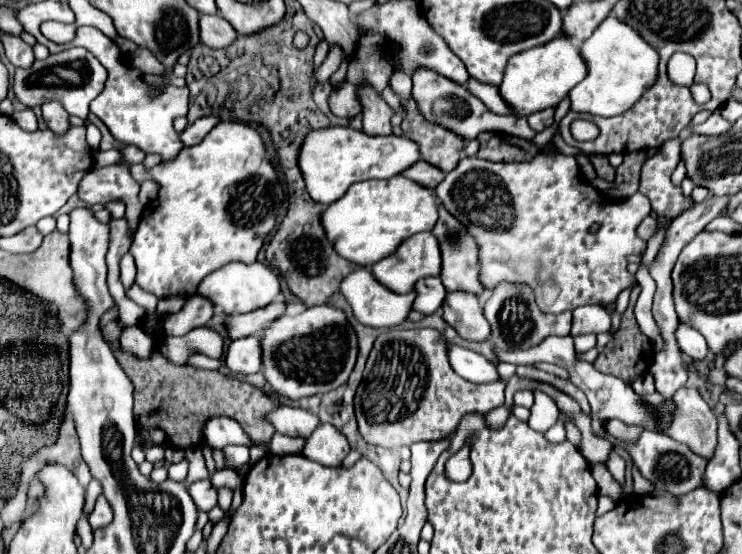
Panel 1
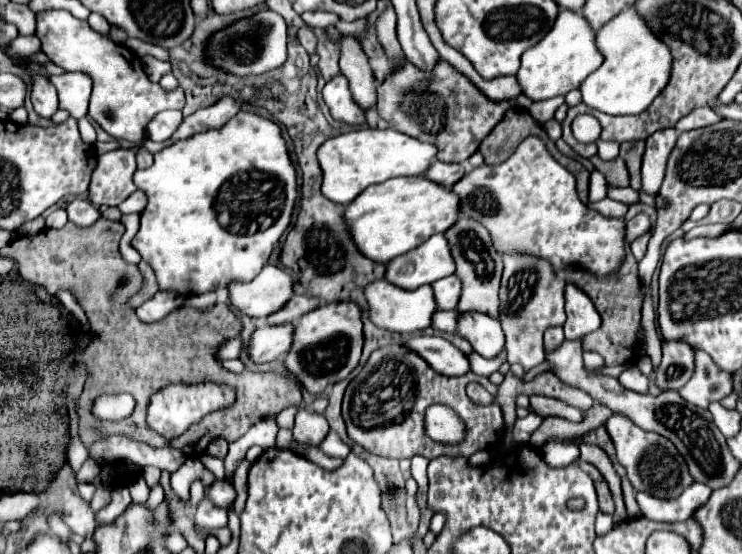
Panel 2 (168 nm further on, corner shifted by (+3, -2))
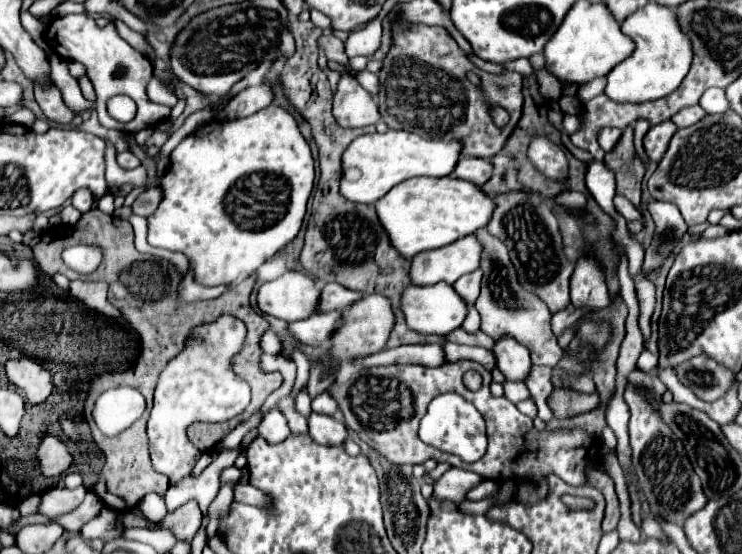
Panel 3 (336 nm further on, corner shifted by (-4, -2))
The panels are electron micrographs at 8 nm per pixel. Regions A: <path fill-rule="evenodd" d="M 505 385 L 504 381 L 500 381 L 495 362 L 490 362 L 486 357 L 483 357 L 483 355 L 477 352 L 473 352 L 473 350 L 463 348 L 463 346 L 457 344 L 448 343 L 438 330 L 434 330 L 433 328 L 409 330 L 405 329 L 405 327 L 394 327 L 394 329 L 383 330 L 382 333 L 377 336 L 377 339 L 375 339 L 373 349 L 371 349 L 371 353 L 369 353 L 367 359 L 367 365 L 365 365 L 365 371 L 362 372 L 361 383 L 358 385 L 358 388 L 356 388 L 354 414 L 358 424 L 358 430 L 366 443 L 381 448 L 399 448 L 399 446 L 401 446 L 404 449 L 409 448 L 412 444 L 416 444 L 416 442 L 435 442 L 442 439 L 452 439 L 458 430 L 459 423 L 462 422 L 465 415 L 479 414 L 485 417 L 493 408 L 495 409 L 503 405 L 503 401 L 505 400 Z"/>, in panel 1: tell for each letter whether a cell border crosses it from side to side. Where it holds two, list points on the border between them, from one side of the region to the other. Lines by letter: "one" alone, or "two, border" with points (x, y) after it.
A: two, border (449, 343), (447, 348), (448, 364), (458, 375), (474, 382), (499, 381)

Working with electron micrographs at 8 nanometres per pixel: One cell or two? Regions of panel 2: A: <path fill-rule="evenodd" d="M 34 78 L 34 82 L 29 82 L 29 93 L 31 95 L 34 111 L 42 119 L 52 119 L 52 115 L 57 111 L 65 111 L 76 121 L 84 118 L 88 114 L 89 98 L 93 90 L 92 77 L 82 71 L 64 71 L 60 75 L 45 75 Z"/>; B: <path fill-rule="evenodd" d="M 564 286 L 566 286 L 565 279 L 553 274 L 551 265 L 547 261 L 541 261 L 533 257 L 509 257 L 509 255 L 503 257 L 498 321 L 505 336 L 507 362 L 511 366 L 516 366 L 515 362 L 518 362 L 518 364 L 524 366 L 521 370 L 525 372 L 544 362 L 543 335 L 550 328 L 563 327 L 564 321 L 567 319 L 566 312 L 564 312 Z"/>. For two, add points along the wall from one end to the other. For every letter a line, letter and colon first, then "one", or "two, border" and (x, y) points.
A: two, border (47, 75), (46, 78), (56, 91), (58, 107), (60, 109)
B: one

